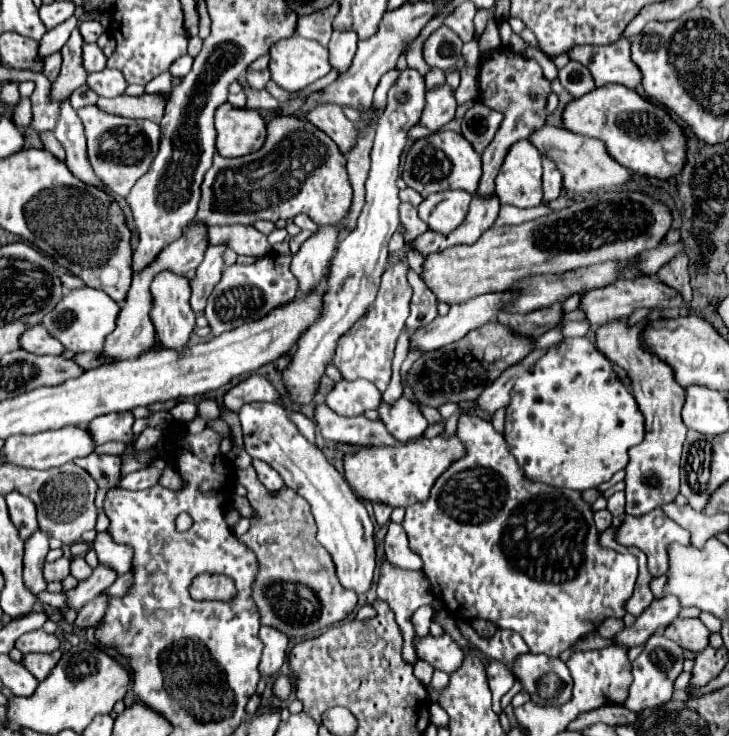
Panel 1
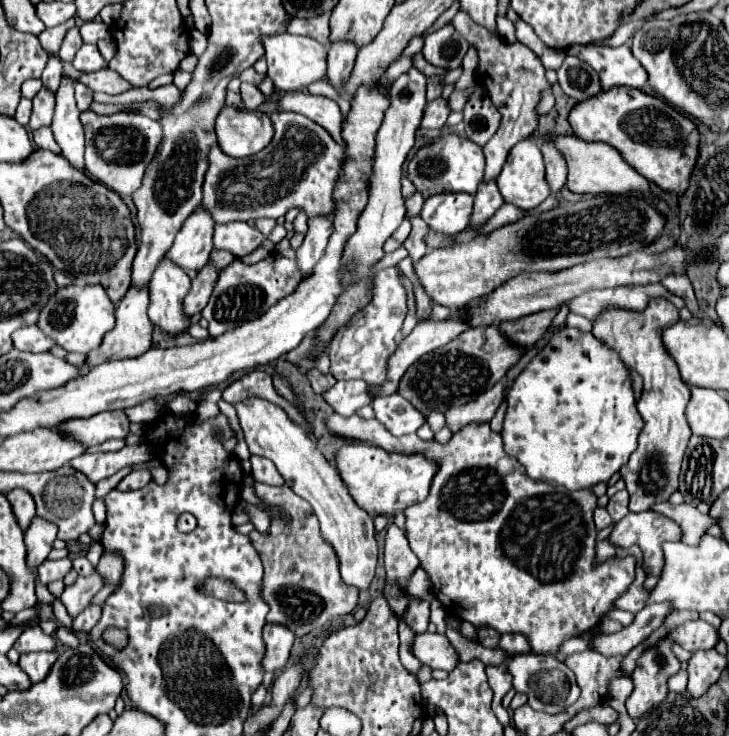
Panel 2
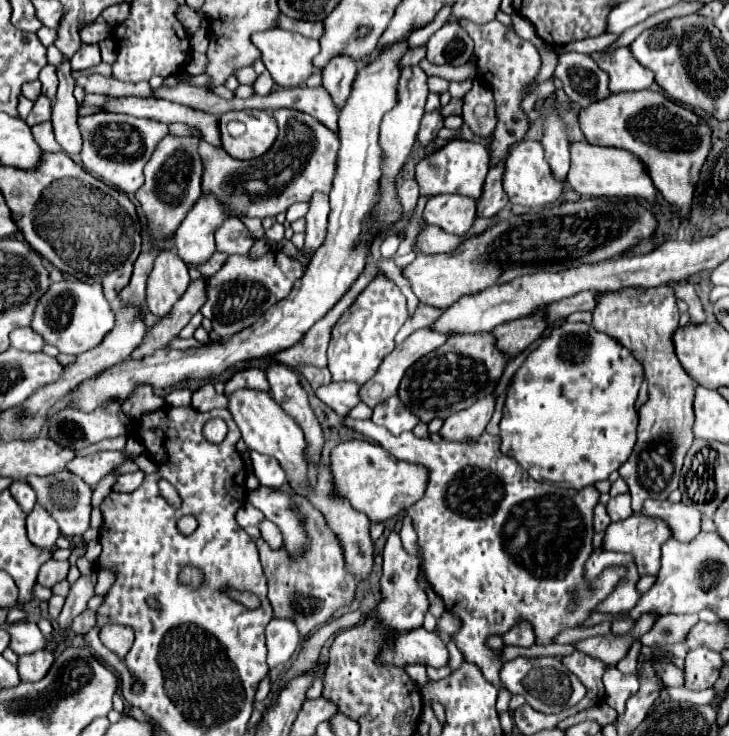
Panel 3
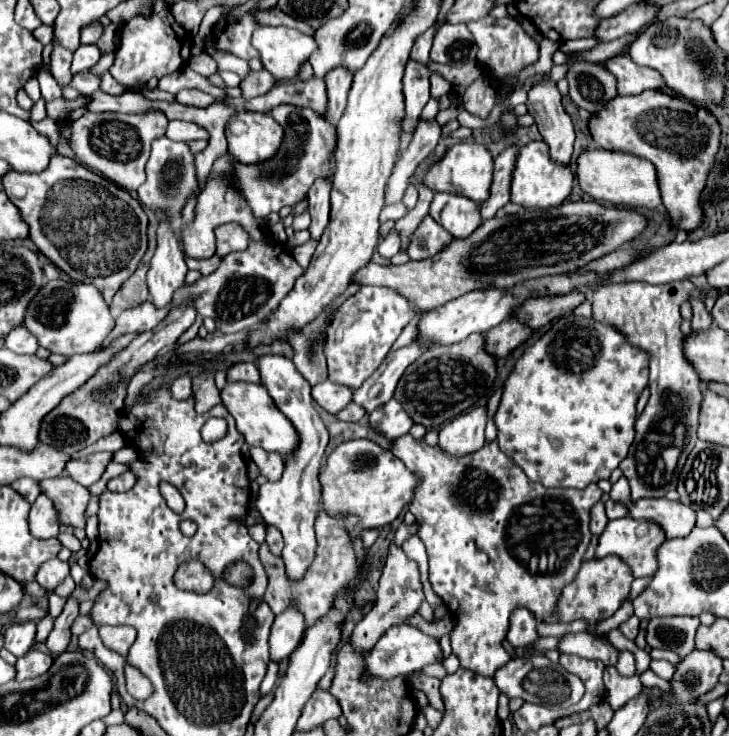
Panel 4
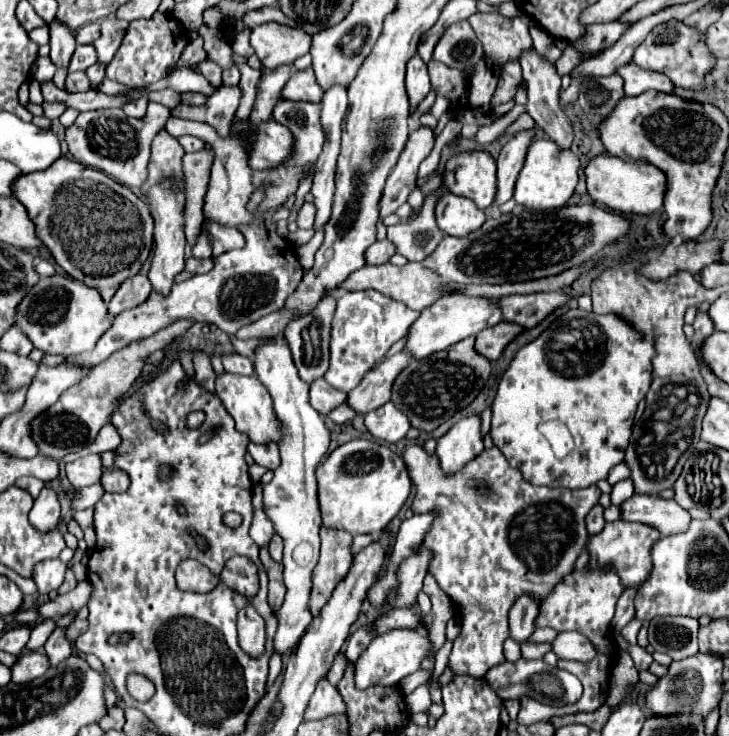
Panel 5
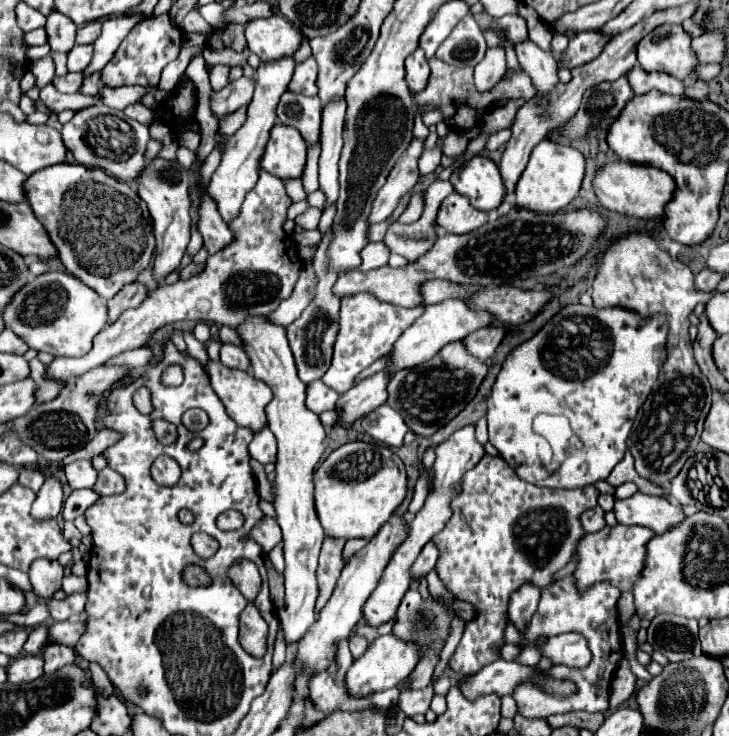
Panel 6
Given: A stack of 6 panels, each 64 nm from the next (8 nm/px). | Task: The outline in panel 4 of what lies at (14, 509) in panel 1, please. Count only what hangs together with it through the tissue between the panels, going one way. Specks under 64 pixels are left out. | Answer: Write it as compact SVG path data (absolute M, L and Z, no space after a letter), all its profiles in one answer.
M20 478L20 480L12 482L10 486L12 486L14 490L18 490L28 502L34 502L34 500L38 498L38 494L42 492L38 480L32 480L32 478Z

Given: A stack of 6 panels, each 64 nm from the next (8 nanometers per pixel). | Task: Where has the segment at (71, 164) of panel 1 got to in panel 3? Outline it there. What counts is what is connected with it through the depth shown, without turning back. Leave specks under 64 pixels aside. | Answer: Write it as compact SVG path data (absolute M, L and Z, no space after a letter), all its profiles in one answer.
M64 58L62 64L56 66L56 76L58 76L58 94L52 106L52 124L54 124L54 134L58 144L64 148L66 154L78 154L82 148L80 140L80 130L78 130L78 102L72 96L74 90L74 78L72 78L72 68L70 60Z

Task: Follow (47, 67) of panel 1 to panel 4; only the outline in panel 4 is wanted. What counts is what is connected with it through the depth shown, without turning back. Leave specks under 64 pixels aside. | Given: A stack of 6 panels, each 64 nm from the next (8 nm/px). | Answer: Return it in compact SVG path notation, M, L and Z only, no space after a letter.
M40 70L36 74L38 82L40 82L40 90L42 90L42 98L48 102L48 100L54 100L54 98L60 98L62 96L62 90L58 86L58 82L54 80L54 76L48 72L48 70Z

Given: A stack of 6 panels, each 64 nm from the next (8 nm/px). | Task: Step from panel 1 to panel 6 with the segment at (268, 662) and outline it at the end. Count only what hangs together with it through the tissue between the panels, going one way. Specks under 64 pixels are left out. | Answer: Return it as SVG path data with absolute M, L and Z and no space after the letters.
M266 316L248 318L236 326L236 334L242 340L244 352L250 358L252 372L264 380L272 388L272 400L266 408L268 428L276 436L278 442L278 458L276 458L276 500L274 508L278 514L278 526L282 530L284 540L284 558L286 558L286 606L278 612L286 642L298 642L306 636L308 628L316 622L316 600L318 600L318 554L324 540L324 530L314 510L314 466L324 454L326 430L320 418L310 412L304 404L306 384L296 376L296 364L292 360L292 350L288 346L286 328L272 324Z

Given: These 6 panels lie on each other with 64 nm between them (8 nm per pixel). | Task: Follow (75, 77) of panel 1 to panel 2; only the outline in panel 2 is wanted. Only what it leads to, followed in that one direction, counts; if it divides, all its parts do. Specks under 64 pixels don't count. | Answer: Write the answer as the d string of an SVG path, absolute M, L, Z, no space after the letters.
M74 26L74 28L70 28L70 30L66 32L66 36L64 36L64 42L62 42L60 50L58 50L60 58L66 60L66 62L72 62L74 56L76 56L76 52L78 52L78 48L80 48L80 44L82 44L82 40L80 40L78 28Z

